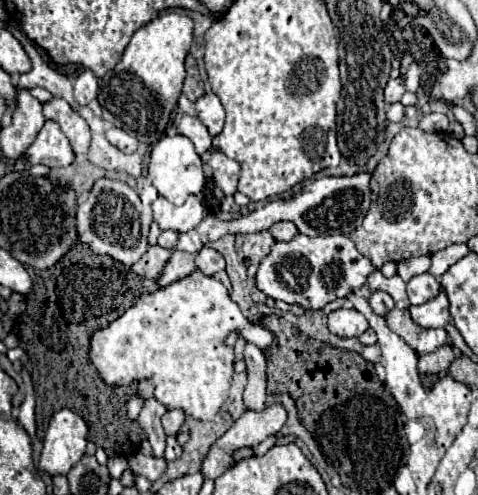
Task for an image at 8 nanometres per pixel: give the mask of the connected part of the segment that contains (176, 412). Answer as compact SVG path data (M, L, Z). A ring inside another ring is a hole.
M170 409L164 413L162 417L162 425L164 425L164 431L166 435L174 435L180 431L180 425L184 423L184 411L182 409Z

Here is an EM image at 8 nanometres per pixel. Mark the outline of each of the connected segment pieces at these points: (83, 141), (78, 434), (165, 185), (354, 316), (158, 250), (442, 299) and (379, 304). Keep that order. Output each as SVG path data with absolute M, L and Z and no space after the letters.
M52 97L50 101L44 103L44 117L60 125L64 135L70 139L70 145L76 155L88 153L90 127L62 97Z
M60 409L52 415L44 447L40 455L40 467L50 475L66 475L72 465L80 461L86 451L88 425L72 409Z
M172 135L172 137L162 137L156 147L150 153L150 163L148 163L148 177L152 185L158 189L162 197L166 197L174 205L182 205L188 195L198 195L204 189L204 171L202 171L202 161L198 153L194 151L194 145L188 137L184 135Z
M338 309L328 315L328 329L338 337L360 337L368 329L368 321L356 309Z
M150 247L144 257L132 265L132 271L138 273L140 277L148 277L148 279L158 279L166 267L166 263L172 257L172 249L164 249L164 247Z
M440 289L440 293L426 301L424 305L410 307L410 313L420 327L444 327L450 321L446 291Z
M374 291L374 293L370 295L368 301L370 301L374 313L378 313L378 315L386 315L386 313L392 311L394 305L396 305L394 299L388 297L388 293L382 293L382 291Z

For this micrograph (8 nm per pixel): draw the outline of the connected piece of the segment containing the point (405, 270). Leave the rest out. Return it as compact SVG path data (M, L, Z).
M414 257L408 261L400 261L398 263L398 275L402 277L414 277L418 273L422 273L424 269L430 269L430 257Z

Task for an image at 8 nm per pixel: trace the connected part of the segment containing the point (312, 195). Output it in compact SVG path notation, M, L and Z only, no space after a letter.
M362 171L362 173L350 175L350 177L322 177L322 179L314 179L312 183L304 185L302 193L286 197L286 199L274 199L268 205L250 211L248 215L240 215L236 219L230 219L230 221L208 215L194 229L196 235L193 236L193 233L180 234L177 250L195 253L204 246L206 241L216 241L228 233L242 233L242 235L260 233L278 221L292 221L300 233L312 235L312 237L314 235L336 235L336 233L346 235L362 223L362 219L364 219L364 215L372 203L370 179L372 179L370 171Z

